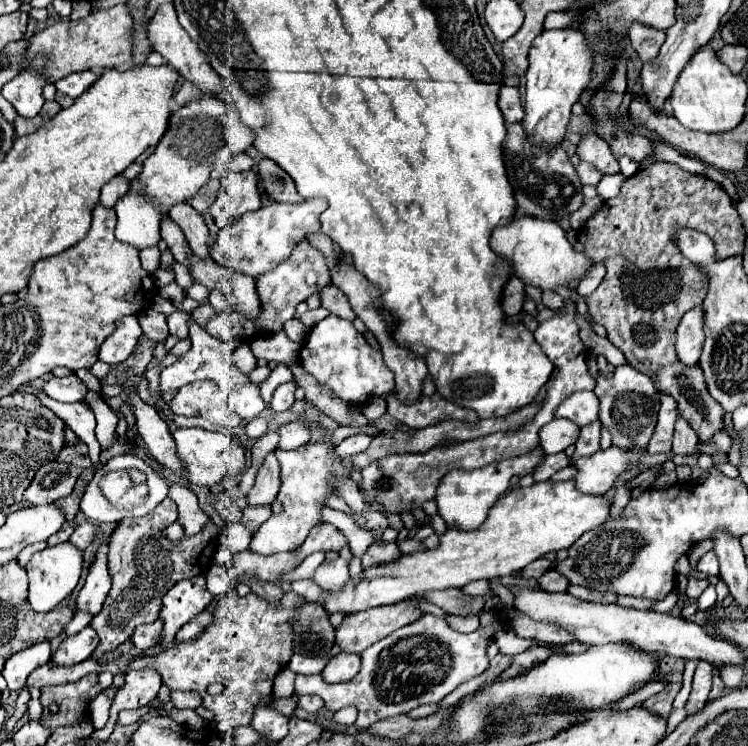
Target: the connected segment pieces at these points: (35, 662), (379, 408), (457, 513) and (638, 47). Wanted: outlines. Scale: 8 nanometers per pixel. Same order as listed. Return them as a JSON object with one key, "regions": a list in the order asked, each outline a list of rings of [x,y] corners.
{"regions":[[[[41,642],[35,644],[15,656],[11,656],[5,662],[5,668],[1,672],[1,676],[7,680],[7,688],[11,692],[19,692],[25,688],[25,680],[27,676],[37,668],[43,666],[43,662],[47,662],[51,658],[51,650],[49,650],[49,642]]],[[[377,397],[369,400],[365,404],[362,414],[369,422],[375,422],[386,413],[387,403],[383,397]]],[[[537,446],[537,450],[531,450],[531,454],[523,454],[519,458],[503,458],[503,462],[493,462],[491,466],[483,466],[479,470],[451,470],[451,474],[443,478],[439,490],[435,492],[439,514],[443,516],[449,528],[453,526],[461,530],[479,528],[487,518],[487,510],[499,500],[503,492],[509,490],[509,480],[513,476],[533,474],[535,468],[543,462],[543,458],[545,452],[541,450],[541,446]]],[[[633,24],[629,30],[629,40],[643,62],[653,62],[661,44],[665,42],[665,32],[647,28],[643,24]]]]}

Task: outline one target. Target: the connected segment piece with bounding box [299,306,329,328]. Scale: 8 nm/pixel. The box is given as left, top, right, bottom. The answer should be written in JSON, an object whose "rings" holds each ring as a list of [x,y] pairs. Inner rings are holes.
{"rings":[[[321,306],[321,308],[317,308],[317,310],[309,310],[307,314],[303,314],[303,316],[299,316],[299,320],[301,322],[305,322],[305,326],[315,326],[319,320],[323,320],[325,316],[329,316],[329,312]]]}

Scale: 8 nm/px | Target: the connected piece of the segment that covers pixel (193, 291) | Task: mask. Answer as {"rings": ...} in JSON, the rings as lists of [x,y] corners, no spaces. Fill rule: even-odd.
{"rings":[[[193,282],[193,286],[187,290],[187,296],[193,298],[193,300],[197,300],[197,302],[205,302],[209,298],[209,290],[203,284]]]}

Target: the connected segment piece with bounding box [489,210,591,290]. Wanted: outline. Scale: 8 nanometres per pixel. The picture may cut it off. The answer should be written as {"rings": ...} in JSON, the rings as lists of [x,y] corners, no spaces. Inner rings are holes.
{"rings":[[[515,212],[513,220],[507,226],[499,226],[491,232],[491,248],[507,258],[513,266],[513,274],[525,284],[533,284],[539,290],[555,290],[557,286],[567,286],[573,278],[583,278],[591,262],[575,252],[565,238],[565,230],[557,222],[539,222],[539,218],[527,218],[525,214]]]}

